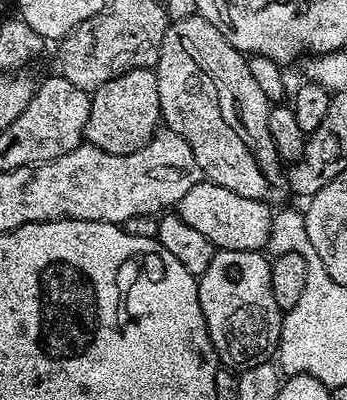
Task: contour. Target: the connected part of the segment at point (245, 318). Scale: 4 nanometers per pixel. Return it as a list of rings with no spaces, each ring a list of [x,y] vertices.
[[[217,250],[214,251],[211,258],[211,266],[207,266],[207,270],[198,279],[197,289],[199,290],[199,306],[203,306],[203,318],[207,322],[207,330],[209,331],[209,337],[211,342],[215,346],[217,351],[218,361],[224,367],[230,370],[244,370],[251,366],[259,366],[266,363],[276,353],[277,343],[281,337],[281,318],[283,315],[283,309],[279,306],[279,302],[275,302],[275,293],[271,291],[271,260],[268,255],[262,254],[260,251],[247,251],[247,250]]]

